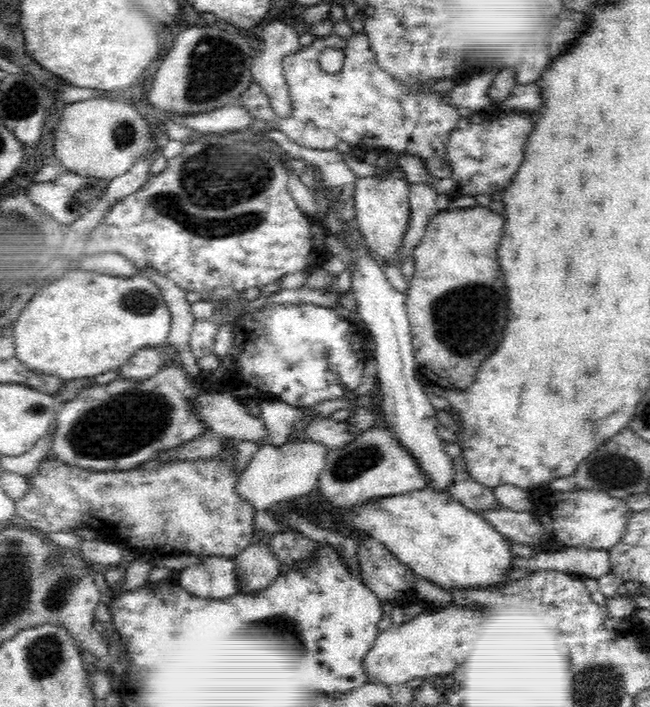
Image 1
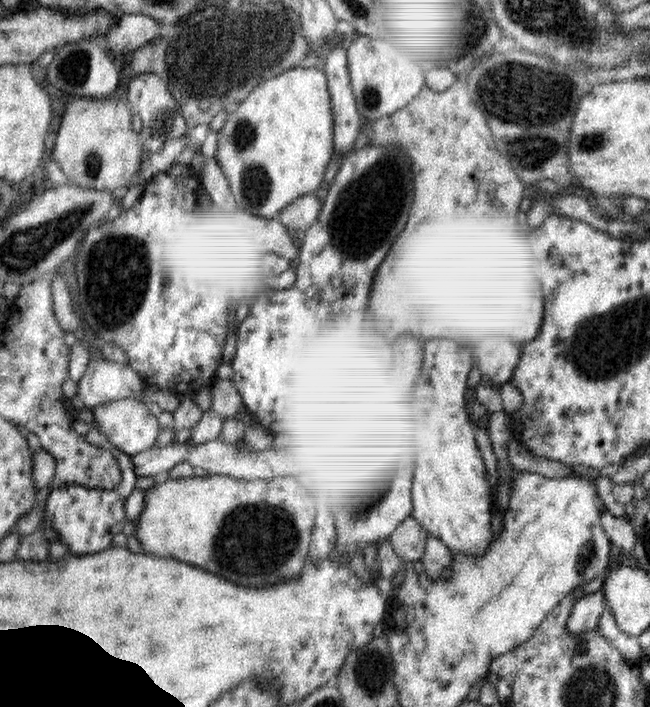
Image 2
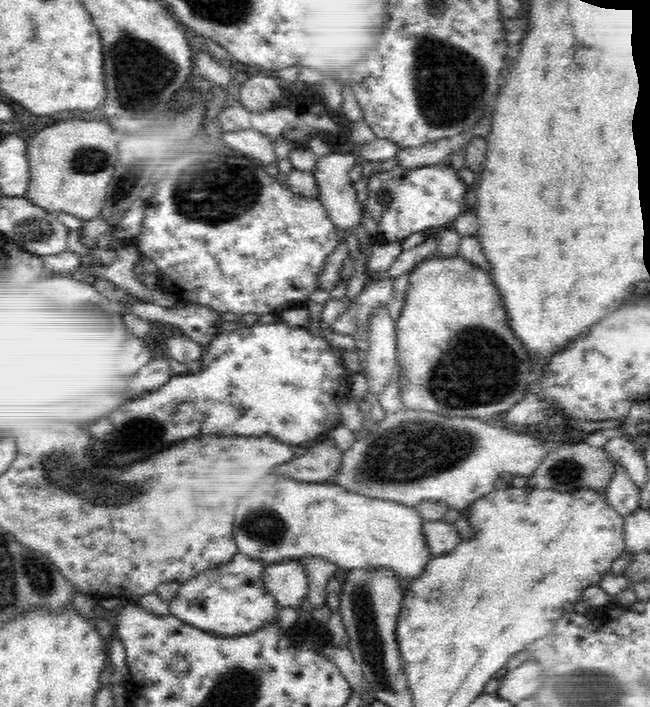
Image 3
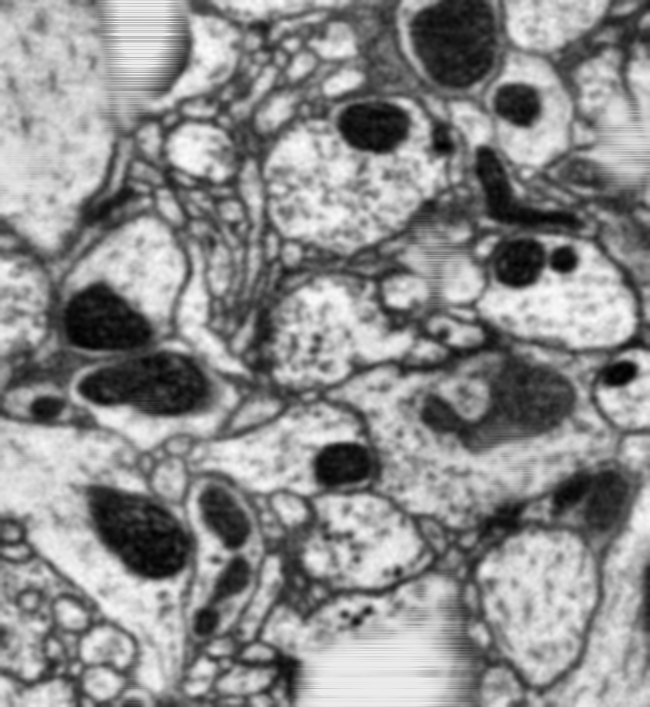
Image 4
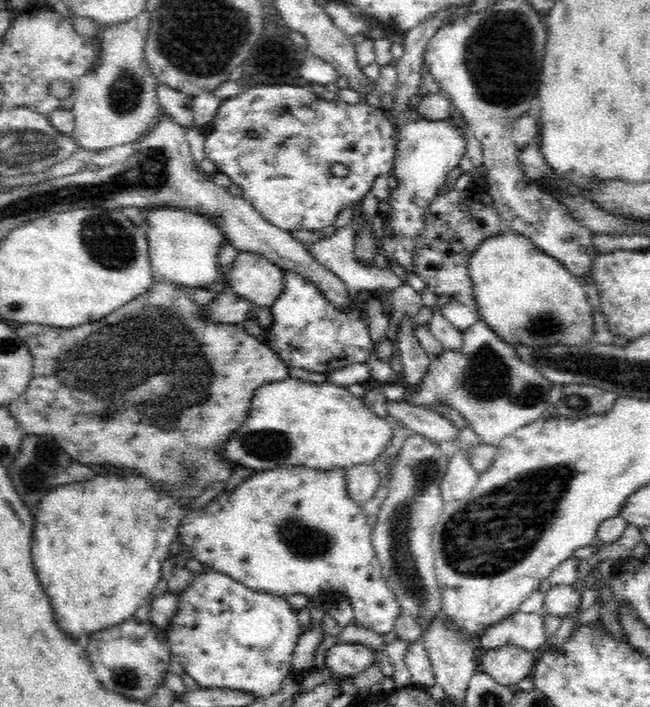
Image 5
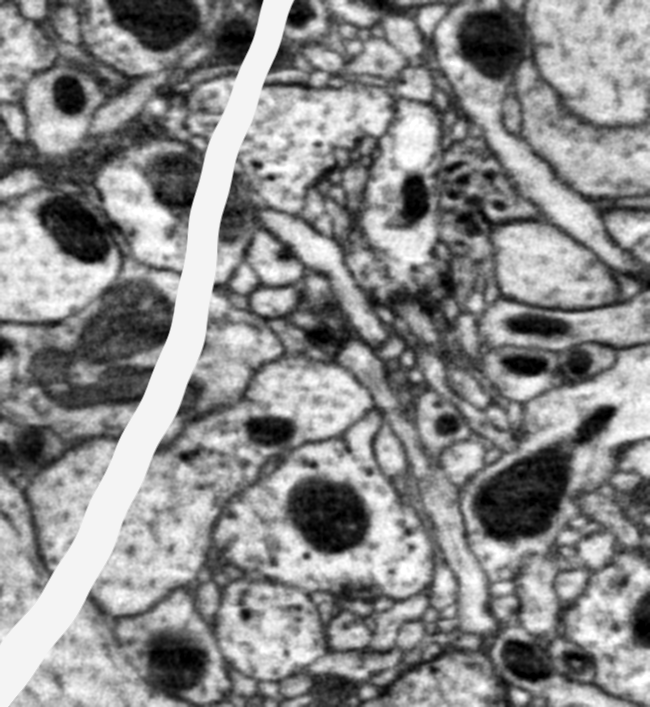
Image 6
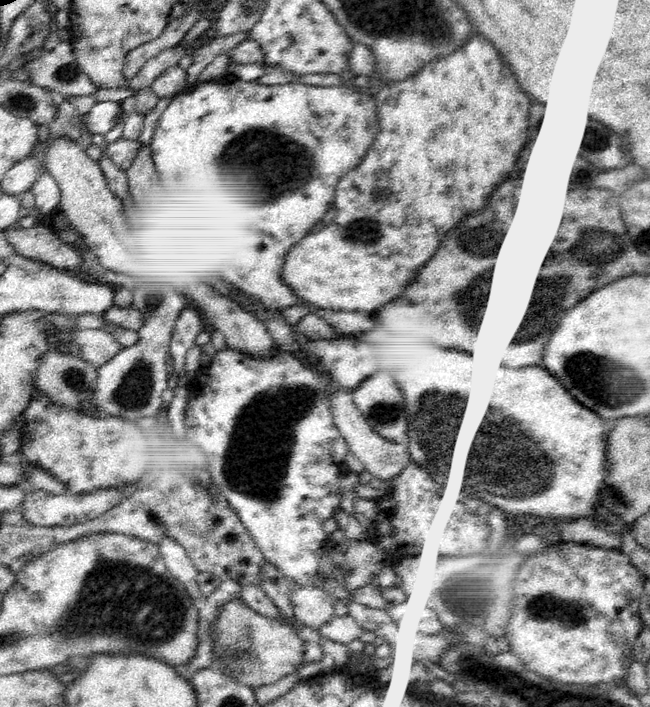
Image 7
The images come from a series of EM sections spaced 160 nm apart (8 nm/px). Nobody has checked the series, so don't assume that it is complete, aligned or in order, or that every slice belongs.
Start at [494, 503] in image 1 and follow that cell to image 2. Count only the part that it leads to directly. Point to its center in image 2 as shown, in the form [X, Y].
[409, 540]

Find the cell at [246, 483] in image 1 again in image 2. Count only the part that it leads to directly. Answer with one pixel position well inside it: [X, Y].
[219, 459]

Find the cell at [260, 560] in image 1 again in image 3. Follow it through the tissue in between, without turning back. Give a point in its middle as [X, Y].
[287, 582]

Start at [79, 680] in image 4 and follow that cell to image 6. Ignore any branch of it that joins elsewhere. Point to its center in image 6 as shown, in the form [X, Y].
[541, 613]

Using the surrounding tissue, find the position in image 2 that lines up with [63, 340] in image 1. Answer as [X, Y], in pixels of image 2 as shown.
[299, 132]

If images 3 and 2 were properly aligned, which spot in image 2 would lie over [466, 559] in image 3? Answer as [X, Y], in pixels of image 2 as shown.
[456, 561]

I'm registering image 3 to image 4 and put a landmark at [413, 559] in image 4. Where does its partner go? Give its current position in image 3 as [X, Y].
[181, 616]

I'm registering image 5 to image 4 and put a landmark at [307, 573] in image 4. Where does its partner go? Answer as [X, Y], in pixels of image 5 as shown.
[324, 561]

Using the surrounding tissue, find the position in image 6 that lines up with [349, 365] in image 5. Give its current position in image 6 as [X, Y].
[358, 343]

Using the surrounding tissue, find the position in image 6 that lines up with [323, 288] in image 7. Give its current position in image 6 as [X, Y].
[301, 379]

